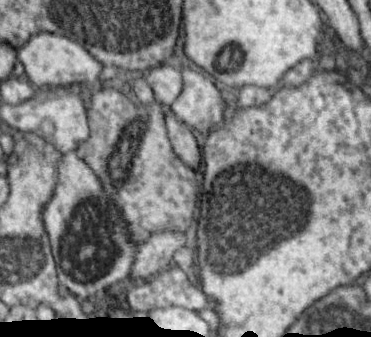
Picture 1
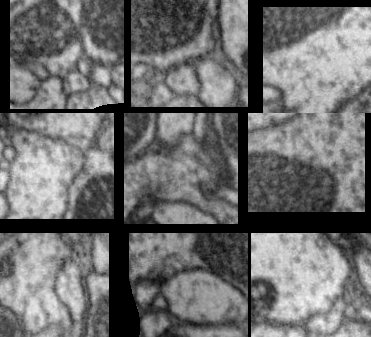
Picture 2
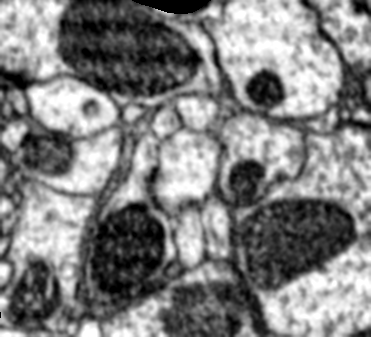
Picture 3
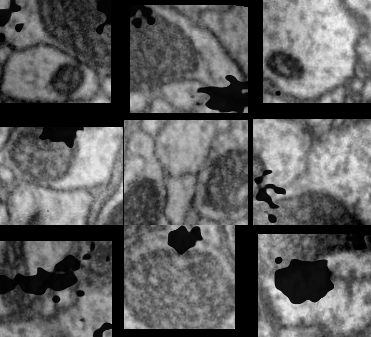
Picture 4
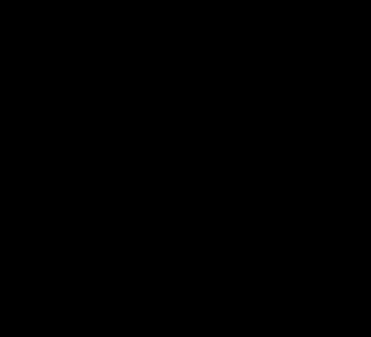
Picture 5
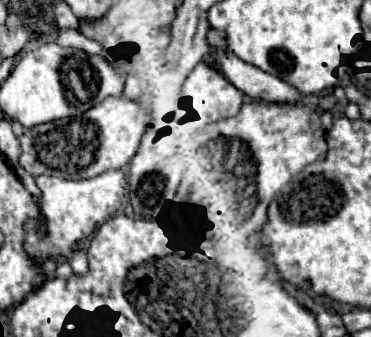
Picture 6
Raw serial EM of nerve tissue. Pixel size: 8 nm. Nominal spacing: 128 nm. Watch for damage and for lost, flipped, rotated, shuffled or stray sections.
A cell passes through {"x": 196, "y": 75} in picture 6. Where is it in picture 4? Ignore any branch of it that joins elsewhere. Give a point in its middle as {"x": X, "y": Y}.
{"x": 186, "y": 140}

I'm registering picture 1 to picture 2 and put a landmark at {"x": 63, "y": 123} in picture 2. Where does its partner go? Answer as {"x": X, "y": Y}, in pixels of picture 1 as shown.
{"x": 55, "y": 125}

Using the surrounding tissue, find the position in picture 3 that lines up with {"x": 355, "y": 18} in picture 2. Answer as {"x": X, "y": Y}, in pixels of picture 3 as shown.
{"x": 341, "y": 267}

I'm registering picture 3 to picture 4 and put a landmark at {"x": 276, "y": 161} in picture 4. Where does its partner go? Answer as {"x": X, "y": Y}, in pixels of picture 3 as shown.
{"x": 280, "y": 164}

